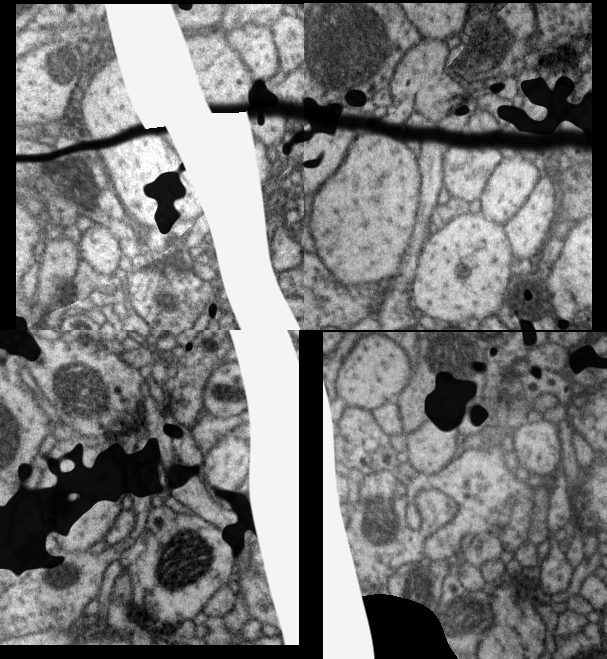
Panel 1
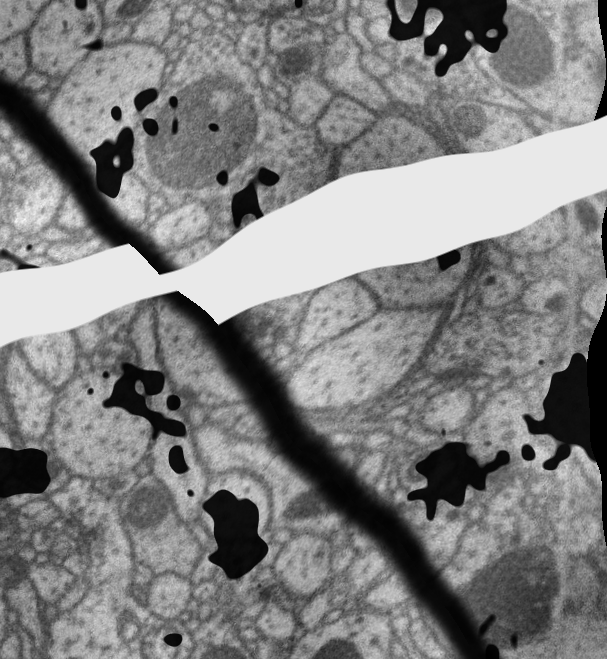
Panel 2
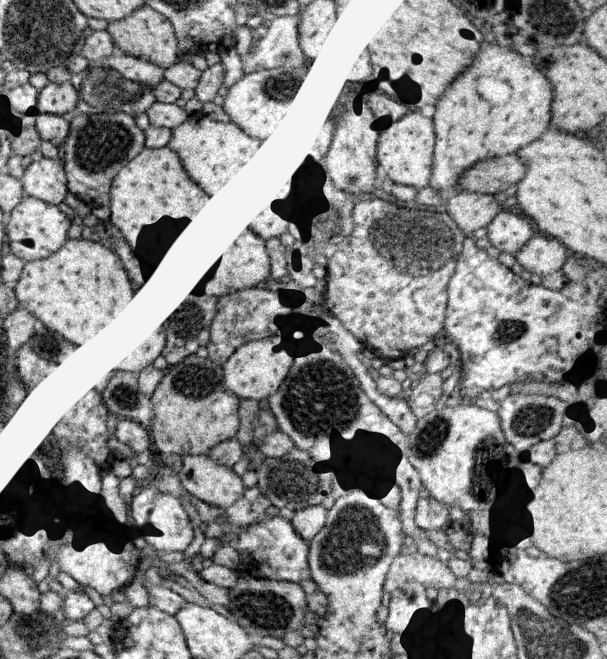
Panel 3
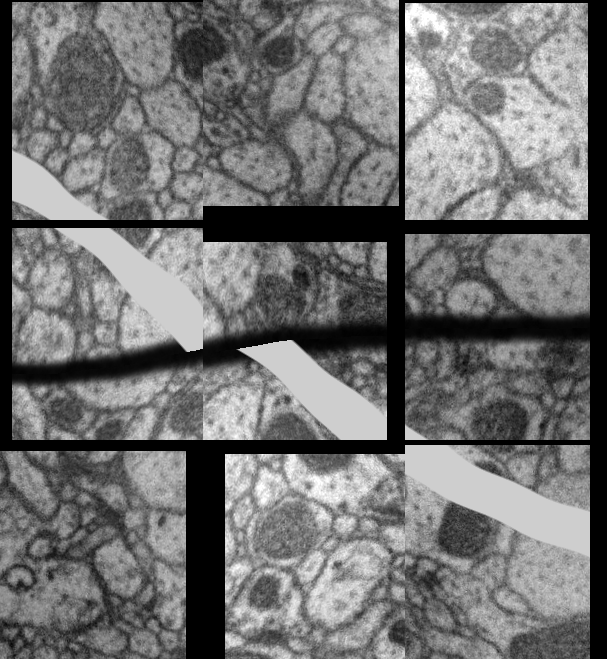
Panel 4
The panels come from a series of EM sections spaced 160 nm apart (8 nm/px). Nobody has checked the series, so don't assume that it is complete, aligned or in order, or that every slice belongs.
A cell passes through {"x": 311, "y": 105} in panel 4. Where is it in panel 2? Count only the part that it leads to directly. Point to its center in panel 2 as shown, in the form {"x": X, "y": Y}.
{"x": 344, "y": 119}

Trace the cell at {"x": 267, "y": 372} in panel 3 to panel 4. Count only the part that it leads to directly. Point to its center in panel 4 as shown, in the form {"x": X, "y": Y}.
{"x": 228, "y": 426}

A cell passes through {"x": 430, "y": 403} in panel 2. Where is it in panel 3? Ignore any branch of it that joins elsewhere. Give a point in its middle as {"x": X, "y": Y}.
{"x": 510, "y": 233}

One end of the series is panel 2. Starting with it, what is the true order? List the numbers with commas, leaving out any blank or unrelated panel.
2, 1, 4, 3

